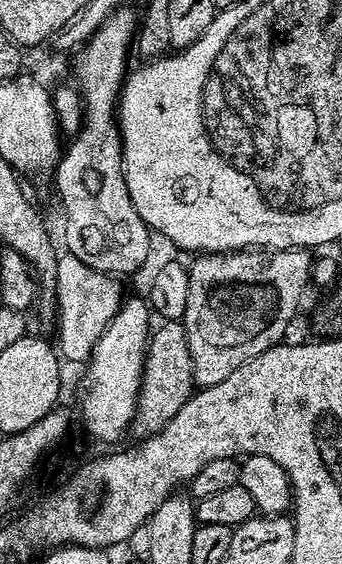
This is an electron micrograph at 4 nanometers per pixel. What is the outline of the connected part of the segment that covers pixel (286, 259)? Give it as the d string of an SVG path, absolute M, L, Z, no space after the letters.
M246 248L232 252L222 252L219 254L202 253L193 263L189 262L187 269L189 272L190 291L187 292L187 306L183 317L185 331L187 332L187 344L191 348L191 364L193 365L193 381L198 387L204 388L211 384L219 384L222 380L227 380L231 372L243 368L247 360L267 352L272 346L282 345L285 333L289 330L289 325L293 322L293 317L297 314L297 305L301 302L301 293L305 290L305 285L310 285L313 272L314 255L308 249L300 250L270 250L268 248Z

